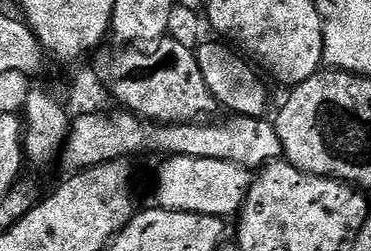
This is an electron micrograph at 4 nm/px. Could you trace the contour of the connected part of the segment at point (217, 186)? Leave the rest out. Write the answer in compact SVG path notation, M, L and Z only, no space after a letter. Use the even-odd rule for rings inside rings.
M171 156L157 172L157 200L167 212L194 212L200 216L233 218L249 193L250 169L215 158ZM230 216L230 217L229 217Z

